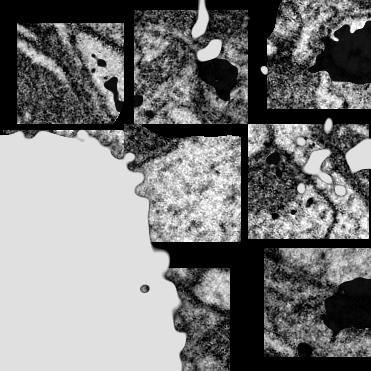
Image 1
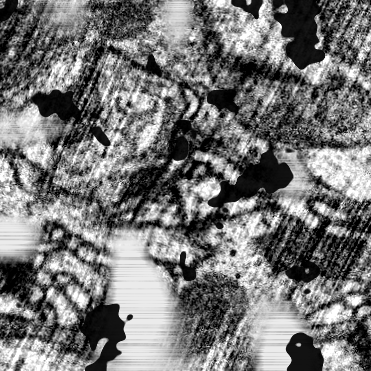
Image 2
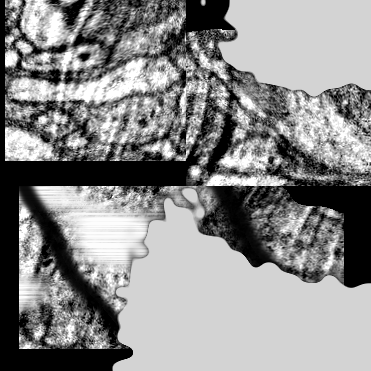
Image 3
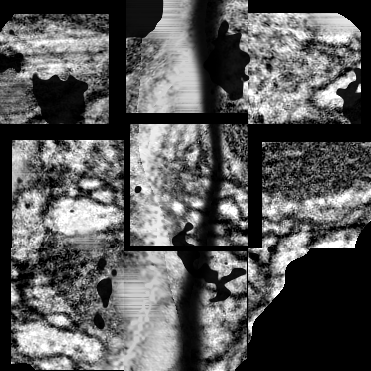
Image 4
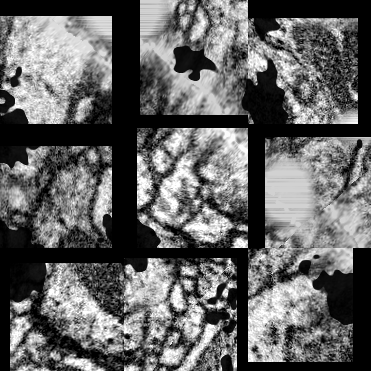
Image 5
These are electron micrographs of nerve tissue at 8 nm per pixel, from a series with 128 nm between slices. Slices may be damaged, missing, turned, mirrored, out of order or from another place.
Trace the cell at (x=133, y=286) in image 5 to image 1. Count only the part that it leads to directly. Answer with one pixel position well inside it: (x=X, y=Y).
(x=268, y=216)

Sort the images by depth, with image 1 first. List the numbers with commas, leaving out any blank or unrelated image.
1, 2, 5, 3, 4

